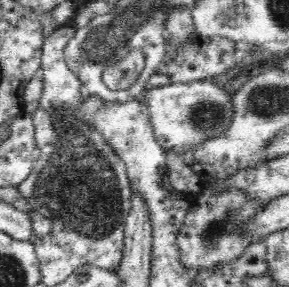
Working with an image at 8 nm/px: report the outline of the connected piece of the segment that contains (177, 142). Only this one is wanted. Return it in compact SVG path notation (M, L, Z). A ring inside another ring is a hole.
M211 80L195 81L185 84L167 84L161 88L151 88L143 92L149 110L152 129L157 143L165 152L173 152L179 157L183 152L197 150L201 142L213 140L220 135L233 118L233 96L215 85Z

